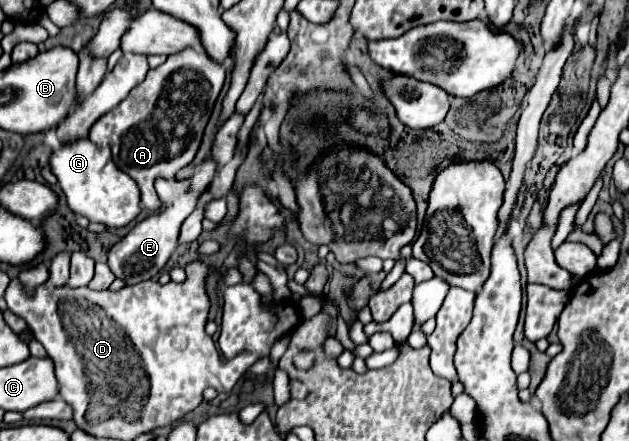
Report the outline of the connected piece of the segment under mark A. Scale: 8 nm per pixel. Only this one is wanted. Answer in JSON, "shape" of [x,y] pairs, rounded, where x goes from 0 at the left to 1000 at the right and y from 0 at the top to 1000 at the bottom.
{"shape":[[[296,111],[283,125],[270,125],[254,152],[238,156],[232,179],[216,193],[184,247],[146,283],[140,311],[149,324],[175,329],[181,370],[219,415],[232,474],[254,474],[245,410],[251,401],[277,406],[280,388],[308,361],[356,175],[356,143],[343,143],[321,111],[318,120]]]}

